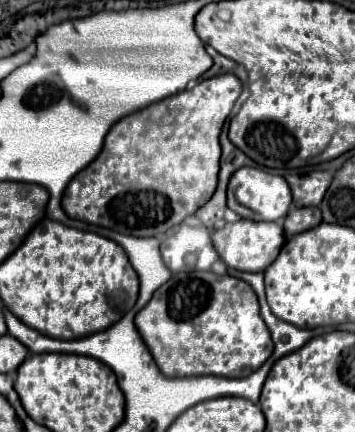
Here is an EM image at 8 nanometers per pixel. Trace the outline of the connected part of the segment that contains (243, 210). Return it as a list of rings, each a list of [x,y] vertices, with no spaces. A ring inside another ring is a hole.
[[[239,168],[227,188],[227,206],[241,218],[255,222],[281,222],[291,206],[291,190],[283,176],[269,174],[259,168]]]

